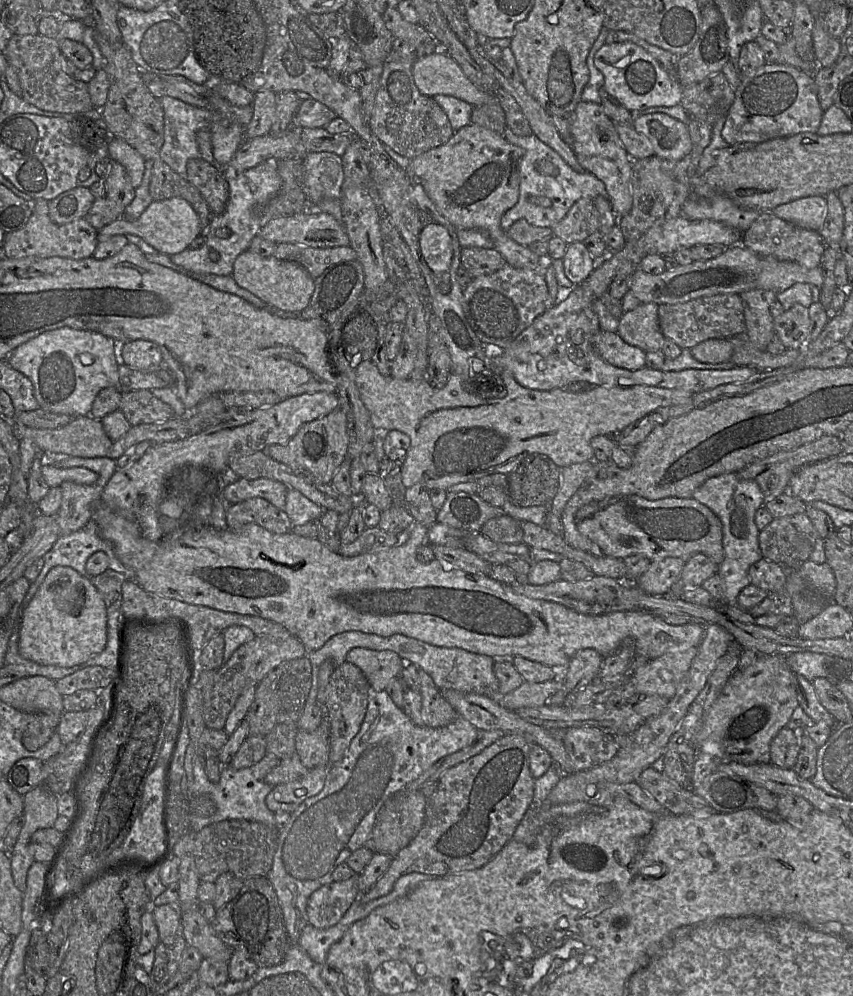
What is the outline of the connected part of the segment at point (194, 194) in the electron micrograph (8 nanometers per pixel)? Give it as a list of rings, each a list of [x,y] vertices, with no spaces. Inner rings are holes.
[[[159,157],[155,158],[149,191],[154,201],[171,198],[186,200],[197,213],[200,220],[200,235],[211,221],[214,213],[200,194],[199,190],[187,179],[173,171]]]

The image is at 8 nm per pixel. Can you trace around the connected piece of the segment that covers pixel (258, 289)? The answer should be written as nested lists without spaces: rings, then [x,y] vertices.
[[[251,251],[241,253],[234,262],[232,278],[270,306],[286,312],[302,312],[310,304],[315,284],[308,271],[299,263],[264,257]]]

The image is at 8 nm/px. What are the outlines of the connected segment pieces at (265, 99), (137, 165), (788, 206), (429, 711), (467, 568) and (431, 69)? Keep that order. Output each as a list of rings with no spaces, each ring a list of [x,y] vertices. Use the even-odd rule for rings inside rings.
[[[270,90],[256,92],[252,106],[253,117],[245,128],[245,138],[271,133],[275,121],[276,93]]]
[[[116,137],[109,142],[108,155],[126,169],[133,188],[137,188],[142,182],[146,166],[143,156],[127,142]]]
[[[809,196],[781,204],[771,212],[789,223],[819,232],[826,218],[827,201],[824,196]]]
[[[418,668],[418,677],[422,699],[421,716],[425,726],[438,728],[452,723],[458,716],[456,710],[444,699],[427,672]]]
[[[432,545],[435,559],[447,566],[458,568],[468,573],[483,573],[489,576],[492,564],[466,549],[443,545]]]
[[[444,51],[417,58],[412,66],[414,82],[426,96],[453,96],[474,106],[496,102],[493,93],[473,84],[456,61]]]

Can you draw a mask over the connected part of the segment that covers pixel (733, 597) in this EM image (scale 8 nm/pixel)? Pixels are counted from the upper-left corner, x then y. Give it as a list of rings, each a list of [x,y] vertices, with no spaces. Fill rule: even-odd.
[[[725,473],[707,479],[693,492],[691,498],[712,510],[722,523],[724,560],[718,565],[718,574],[724,584],[722,604],[735,605],[742,589],[751,583],[749,568],[763,558],[755,513],[764,506],[764,494],[754,479],[743,479],[738,473]]]

